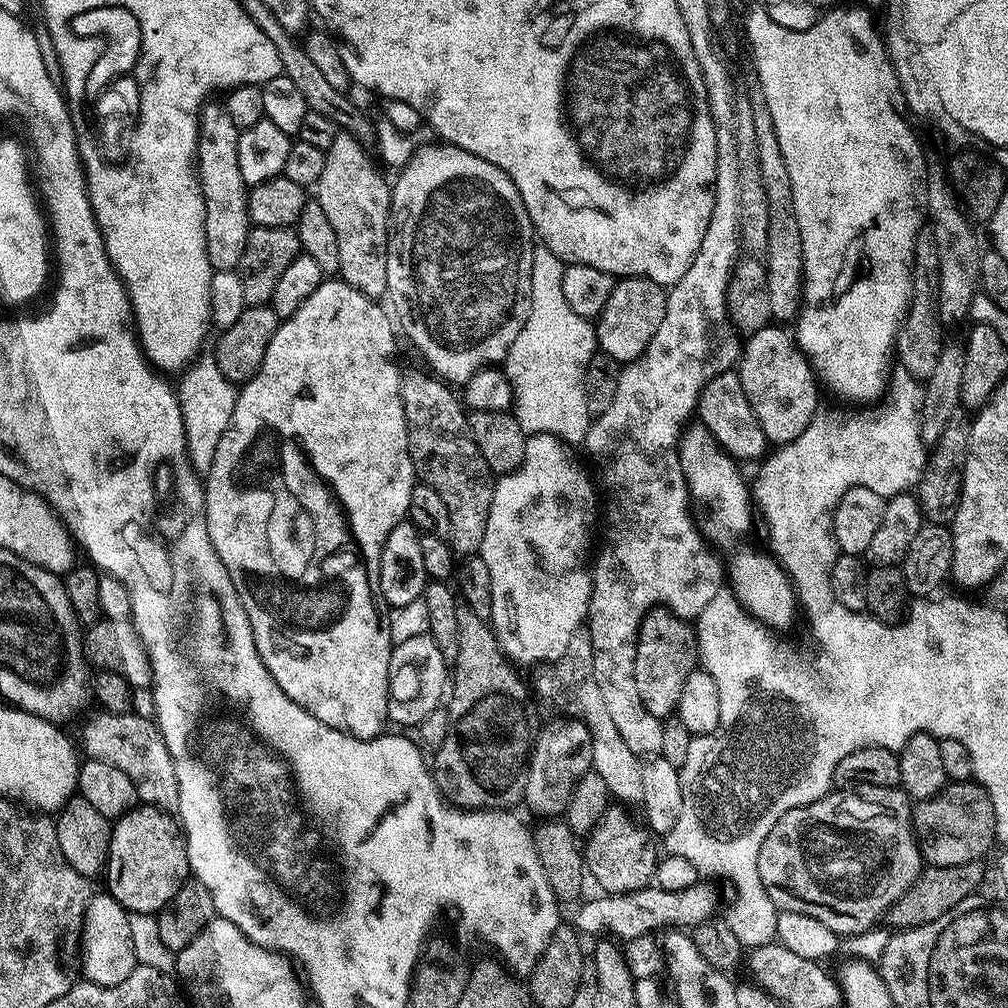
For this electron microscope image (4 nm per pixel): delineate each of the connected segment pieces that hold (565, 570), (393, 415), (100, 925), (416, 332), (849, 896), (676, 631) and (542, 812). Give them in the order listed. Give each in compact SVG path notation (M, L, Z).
M546 432L538 434L537 436L529 435L524 441L524 457L522 458L522 462L513 472L505 472L495 481L496 489L494 490L494 498L490 506L490 514L486 518L486 534L482 534L482 546L478 554L482 558L482 562L486 562L486 570L490 570L490 598L492 599L492 619L490 623L493 627L493 632L499 640L500 648L503 649L504 655L516 664L519 664L519 662L522 664L532 664L534 662L538 662L537 664L549 664L557 660L565 653L565 650L569 648L569 644L576 632L579 631L581 624L587 619L590 598L592 597L592 573L590 571L590 552L588 556L588 547L592 544L592 527L596 524L596 488L592 485L592 480L588 477L587 470L580 465L579 458L572 452L575 451L558 436L552 436Z
M328 278L321 282L318 290L314 290L314 294L310 294L310 298L306 298L306 302L302 302L302 306L298 306L298 310L294 310L294 314L281 323L274 338L270 338L270 346L266 346L266 358L262 358L262 366L239 389L230 426L226 434L222 434L222 442L218 442L218 450L214 450L214 462L203 481L210 542L218 558L222 558L222 566L226 566L234 582L234 590L238 590L238 598L246 610L246 618L250 618L256 653L262 658L266 670L270 670L274 682L278 682L286 698L302 706L302 710L314 714L318 722L359 740L373 740L385 731L384 724L389 723L388 671L394 645L385 613L380 613L382 604L378 599L373 569L371 572L364 561L363 546L355 544L352 528L348 525L348 516L360 515L364 524L372 520L373 530L386 534L397 524L402 514L407 513L409 491L418 482L414 466L408 458L408 427L400 393L402 372L401 369L396 369L396 364L392 361L397 333L390 316L388 321L387 314L380 306L377 301L354 290L354 286L344 280Z
M107 894L93 895L88 901L78 949L78 960L82 965L82 976L84 972L85 981L102 986L118 986L122 978L130 978L130 974L136 969L136 955L134 942L130 938L128 914L116 899Z
M435 143L428 144L425 148L417 147L408 164L399 169L397 176L400 177L391 185L392 211L386 258L386 300L396 307L395 319L398 321L399 331L404 331L409 342L424 355L425 362L429 364L425 365L449 385L462 386L478 369L499 365L510 350L514 338L518 338L518 334L526 326L532 305L532 259L538 244L534 239L530 214L522 202L522 194L518 194L518 186L514 186L506 172L454 144Z
M862 784L830 791L814 802L803 804L786 814L782 814L782 818L778 818L774 830L770 830L770 834L766 834L766 838L762 842L762 850L758 850L758 878L762 878L762 886L766 886L766 894L770 894L770 898L776 903L777 909L810 915L836 932L840 938L860 936L862 933L870 932L877 927L879 920L876 919L879 916L881 919L887 913L888 907L898 898L902 898L902 894L906 894L906 890L919 878L921 871L920 845L916 833L912 831L912 804L901 787L883 788L882 786Z
M662 606L647 612L640 624L634 654L634 683L638 685L638 698L642 698L642 706L646 706L646 710L655 716L671 717L679 709L682 685L697 668L698 653L693 625Z
M556 718L553 724L537 731L532 755L528 757L528 770L524 778L523 803L540 818L559 817L574 794L574 786L592 768L592 743L589 731L580 720Z

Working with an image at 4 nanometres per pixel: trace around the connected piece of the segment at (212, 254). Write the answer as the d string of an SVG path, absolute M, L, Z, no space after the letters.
M205 103L200 117L200 138L196 141L196 162L200 178L200 192L204 195L206 206L206 254L210 258L210 266L213 272L237 271L242 262L242 254L246 250L248 233L254 225L248 217L249 185L242 178L242 166L238 166L238 138L241 129L234 126L230 114L219 103Z

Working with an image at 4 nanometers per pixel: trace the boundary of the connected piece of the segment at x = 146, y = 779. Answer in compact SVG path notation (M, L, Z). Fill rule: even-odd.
M137 714L99 715L84 728L83 755L90 760L101 760L110 762L110 766L118 766L118 770L122 770L122 774L126 774L126 778L130 778L130 782L134 782L136 799L141 805L165 810L175 809L179 802L178 778L174 772L174 762L170 756L170 750L155 719L148 717L147 720L144 716L136 716Z

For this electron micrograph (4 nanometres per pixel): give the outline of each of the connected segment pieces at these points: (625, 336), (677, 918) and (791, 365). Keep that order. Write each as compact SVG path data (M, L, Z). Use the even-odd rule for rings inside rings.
M644 276L617 279L606 306L594 324L599 351L605 352L622 366L637 360L646 346L650 346L650 338L658 334L658 326L662 326L662 318L666 318L667 301L665 285L656 284Z
M700 880L684 890L668 891L657 884L651 884L630 894L609 896L602 894L588 901L578 912L575 927L585 935L596 934L604 929L612 932L613 937L623 941L638 936L655 933L658 928L666 930L688 930L702 921L711 919L718 906L718 892L706 881Z
M769 326L751 333L743 341L738 361L738 375L742 390L752 407L758 426L762 426L765 441L769 445L788 444L810 422L816 419L816 388L818 381L804 351L796 343L795 335L787 327Z

